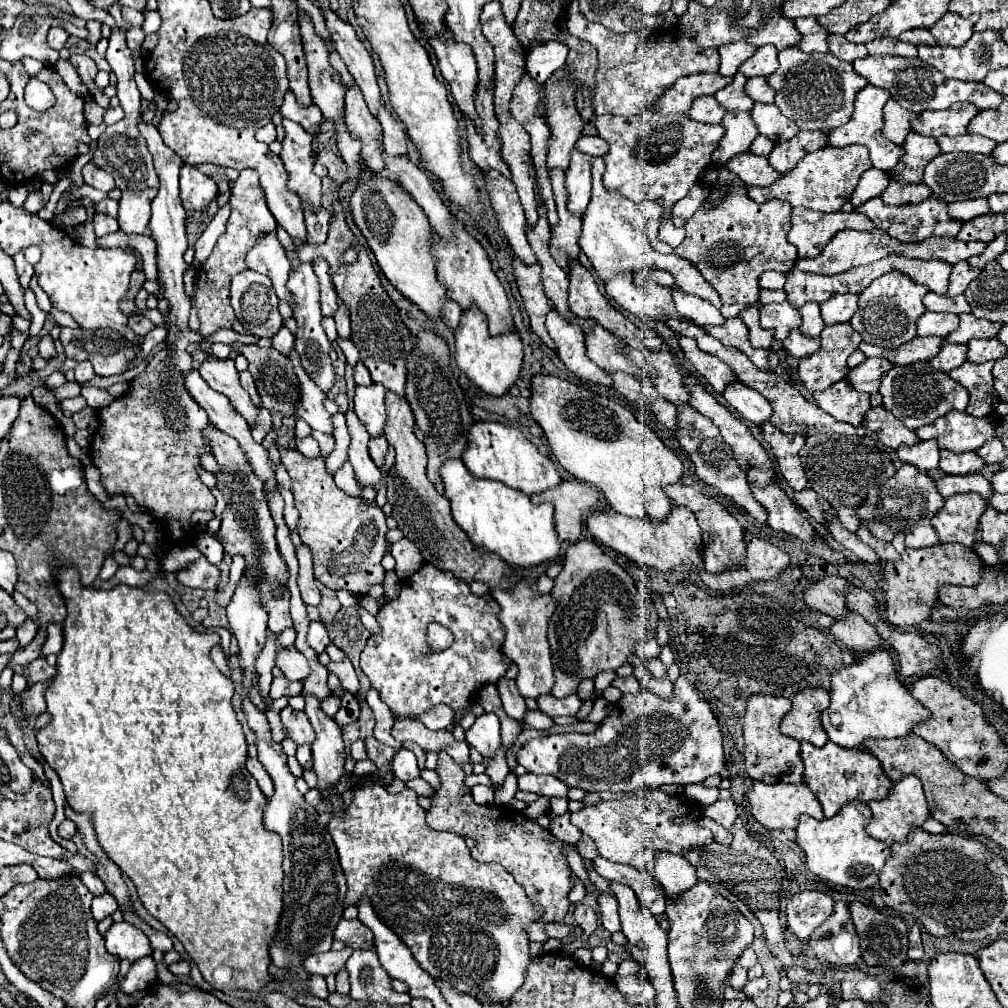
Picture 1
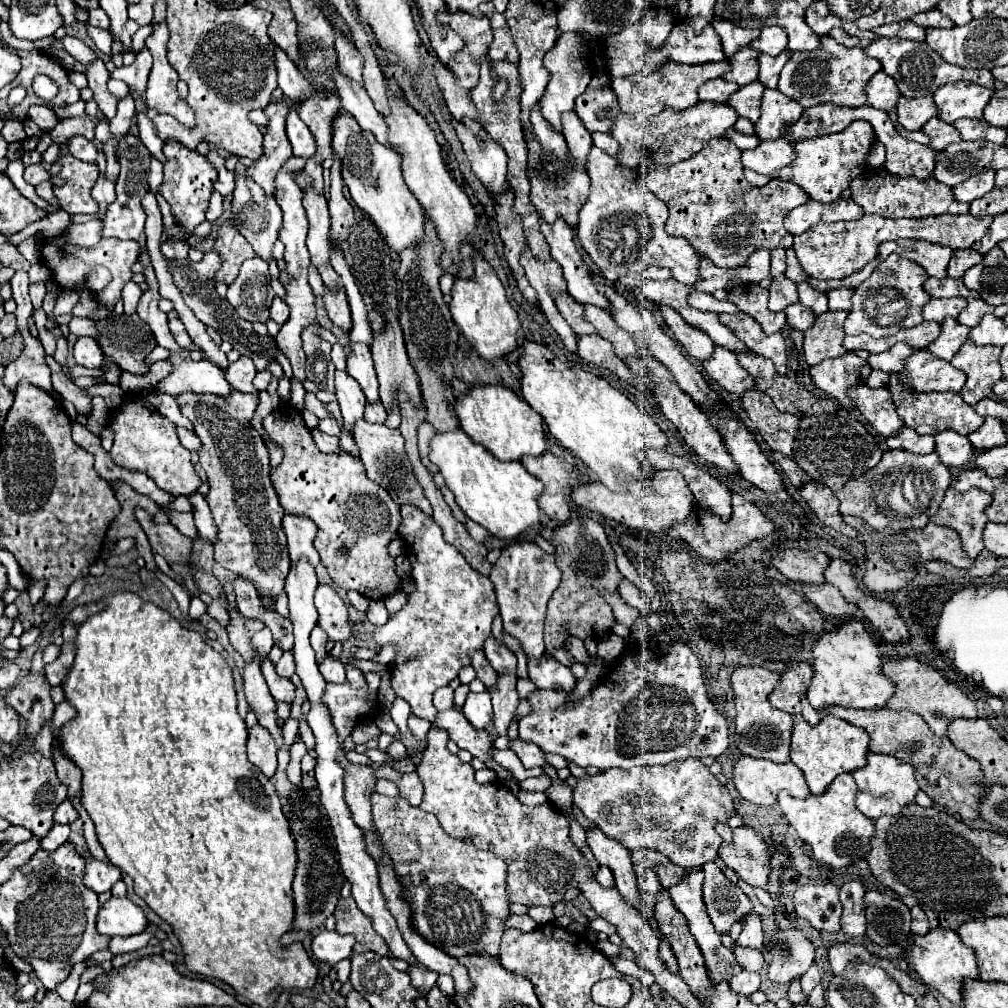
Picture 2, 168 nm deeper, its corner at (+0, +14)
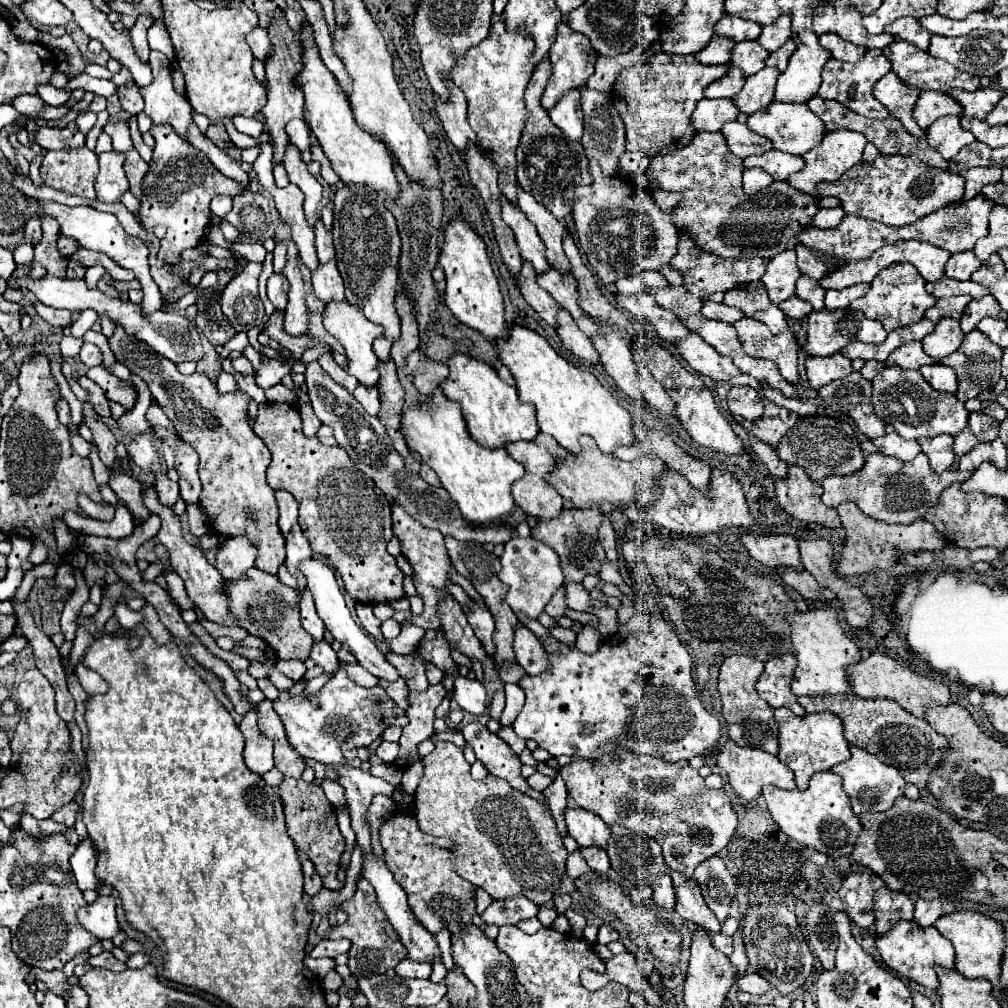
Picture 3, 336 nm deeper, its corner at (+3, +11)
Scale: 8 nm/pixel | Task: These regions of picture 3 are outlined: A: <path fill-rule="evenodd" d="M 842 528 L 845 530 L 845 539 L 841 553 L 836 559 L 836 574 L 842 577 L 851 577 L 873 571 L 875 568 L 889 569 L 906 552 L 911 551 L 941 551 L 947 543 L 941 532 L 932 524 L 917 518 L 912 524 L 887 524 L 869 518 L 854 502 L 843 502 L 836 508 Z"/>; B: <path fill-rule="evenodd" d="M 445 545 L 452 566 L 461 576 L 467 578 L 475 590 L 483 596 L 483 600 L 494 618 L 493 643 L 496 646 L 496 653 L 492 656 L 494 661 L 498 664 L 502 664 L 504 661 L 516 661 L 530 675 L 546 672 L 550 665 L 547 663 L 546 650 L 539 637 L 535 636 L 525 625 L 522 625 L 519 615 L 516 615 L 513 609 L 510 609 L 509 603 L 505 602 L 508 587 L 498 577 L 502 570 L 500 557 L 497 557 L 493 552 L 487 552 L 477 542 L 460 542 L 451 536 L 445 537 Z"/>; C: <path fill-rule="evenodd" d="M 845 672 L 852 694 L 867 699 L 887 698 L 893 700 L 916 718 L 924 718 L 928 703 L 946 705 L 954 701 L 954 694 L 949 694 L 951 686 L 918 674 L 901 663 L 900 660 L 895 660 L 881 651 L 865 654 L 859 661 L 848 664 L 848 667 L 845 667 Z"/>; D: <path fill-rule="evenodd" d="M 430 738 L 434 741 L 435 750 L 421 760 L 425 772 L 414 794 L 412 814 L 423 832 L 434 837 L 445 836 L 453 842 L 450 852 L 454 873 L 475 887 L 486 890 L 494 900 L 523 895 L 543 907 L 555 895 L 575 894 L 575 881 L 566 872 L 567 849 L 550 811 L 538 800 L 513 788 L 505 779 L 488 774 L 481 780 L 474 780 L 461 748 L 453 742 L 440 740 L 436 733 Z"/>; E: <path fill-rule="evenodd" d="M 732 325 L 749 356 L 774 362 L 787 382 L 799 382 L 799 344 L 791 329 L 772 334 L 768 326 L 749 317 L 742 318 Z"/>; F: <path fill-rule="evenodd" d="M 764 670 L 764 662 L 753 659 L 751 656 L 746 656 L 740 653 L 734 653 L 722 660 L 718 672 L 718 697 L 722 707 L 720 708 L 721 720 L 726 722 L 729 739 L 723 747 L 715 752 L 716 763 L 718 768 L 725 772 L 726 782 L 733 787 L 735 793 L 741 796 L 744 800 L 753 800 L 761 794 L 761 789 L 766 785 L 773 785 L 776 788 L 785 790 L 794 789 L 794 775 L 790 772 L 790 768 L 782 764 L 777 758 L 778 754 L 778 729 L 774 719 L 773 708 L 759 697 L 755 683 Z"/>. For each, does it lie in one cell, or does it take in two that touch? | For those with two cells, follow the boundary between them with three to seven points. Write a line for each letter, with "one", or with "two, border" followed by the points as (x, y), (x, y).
A: one
B: two, border (520, 622), (513, 628), (512, 652), (515, 660)
C: one
D: one
E: one
F: two, border (729, 739), (740, 745), (758, 747), (775, 755)

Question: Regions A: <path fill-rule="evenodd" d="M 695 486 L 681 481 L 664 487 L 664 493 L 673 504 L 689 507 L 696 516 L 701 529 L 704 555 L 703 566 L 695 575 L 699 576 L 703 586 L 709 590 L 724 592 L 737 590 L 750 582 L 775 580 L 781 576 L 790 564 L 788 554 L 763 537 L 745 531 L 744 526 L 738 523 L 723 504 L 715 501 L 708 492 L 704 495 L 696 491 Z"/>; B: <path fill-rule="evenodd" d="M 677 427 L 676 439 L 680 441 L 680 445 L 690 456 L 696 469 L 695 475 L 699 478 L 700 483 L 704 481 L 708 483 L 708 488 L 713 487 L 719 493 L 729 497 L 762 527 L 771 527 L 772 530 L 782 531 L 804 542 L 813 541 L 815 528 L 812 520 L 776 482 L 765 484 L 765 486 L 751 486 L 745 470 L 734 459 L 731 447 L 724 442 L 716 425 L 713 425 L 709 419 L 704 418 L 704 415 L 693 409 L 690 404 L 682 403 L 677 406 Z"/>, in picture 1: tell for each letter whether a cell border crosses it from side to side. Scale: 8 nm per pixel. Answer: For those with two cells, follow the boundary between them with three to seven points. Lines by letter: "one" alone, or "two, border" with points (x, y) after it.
A: two, border (745, 531), (745, 554), (739, 563), (718, 573), (705, 570), (702, 566)
B: two, border (751, 486), (751, 494), (765, 510), (767, 525)

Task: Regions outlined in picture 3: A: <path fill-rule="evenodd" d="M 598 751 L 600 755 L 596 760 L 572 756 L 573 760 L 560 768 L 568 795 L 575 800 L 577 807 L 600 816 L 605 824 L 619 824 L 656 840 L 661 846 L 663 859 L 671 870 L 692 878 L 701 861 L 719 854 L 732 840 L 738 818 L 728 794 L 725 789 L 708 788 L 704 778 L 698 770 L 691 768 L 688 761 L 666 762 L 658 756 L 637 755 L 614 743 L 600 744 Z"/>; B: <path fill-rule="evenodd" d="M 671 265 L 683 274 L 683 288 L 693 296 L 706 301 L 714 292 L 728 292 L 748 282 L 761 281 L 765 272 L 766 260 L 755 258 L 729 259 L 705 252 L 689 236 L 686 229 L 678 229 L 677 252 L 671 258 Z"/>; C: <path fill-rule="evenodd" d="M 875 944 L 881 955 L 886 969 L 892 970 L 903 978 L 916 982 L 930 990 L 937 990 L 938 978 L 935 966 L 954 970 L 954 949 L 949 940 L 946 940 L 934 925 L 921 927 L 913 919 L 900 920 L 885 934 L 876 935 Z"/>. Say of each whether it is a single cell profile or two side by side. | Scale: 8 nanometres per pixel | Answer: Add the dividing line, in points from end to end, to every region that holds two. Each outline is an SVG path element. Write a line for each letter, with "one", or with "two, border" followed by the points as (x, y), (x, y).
A: one
B: one
C: one

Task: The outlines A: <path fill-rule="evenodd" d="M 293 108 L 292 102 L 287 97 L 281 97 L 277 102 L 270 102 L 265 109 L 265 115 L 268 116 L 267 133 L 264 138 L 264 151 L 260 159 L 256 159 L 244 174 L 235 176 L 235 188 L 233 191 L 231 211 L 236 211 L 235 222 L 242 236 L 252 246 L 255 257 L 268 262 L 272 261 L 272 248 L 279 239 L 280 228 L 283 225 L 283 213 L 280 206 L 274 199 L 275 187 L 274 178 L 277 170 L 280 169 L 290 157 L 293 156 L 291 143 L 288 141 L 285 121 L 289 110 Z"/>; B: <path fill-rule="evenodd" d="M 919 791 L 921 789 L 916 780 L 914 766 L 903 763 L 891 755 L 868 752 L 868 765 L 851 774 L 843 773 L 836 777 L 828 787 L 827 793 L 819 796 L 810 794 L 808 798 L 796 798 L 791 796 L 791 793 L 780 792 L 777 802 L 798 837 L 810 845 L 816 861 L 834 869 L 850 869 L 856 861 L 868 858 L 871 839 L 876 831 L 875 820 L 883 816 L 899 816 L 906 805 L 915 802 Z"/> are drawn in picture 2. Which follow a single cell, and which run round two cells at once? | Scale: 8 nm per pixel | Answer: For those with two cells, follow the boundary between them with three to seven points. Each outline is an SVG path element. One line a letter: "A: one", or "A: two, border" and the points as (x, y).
A: two, border (244, 174), (249, 176), (266, 194), (272, 196)
B: two, border (851, 773), (853, 781), (857, 786), (854, 799), (855, 804), (864, 814), (874, 820)

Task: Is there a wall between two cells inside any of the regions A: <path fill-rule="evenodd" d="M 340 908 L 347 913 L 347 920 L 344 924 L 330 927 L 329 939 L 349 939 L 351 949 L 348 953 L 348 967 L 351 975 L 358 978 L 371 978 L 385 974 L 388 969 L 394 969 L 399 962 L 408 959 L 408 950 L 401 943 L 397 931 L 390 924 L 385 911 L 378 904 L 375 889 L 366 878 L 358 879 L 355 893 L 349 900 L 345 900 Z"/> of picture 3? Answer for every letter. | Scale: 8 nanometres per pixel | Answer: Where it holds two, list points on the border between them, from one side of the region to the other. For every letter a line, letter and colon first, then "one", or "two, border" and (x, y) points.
A: one

